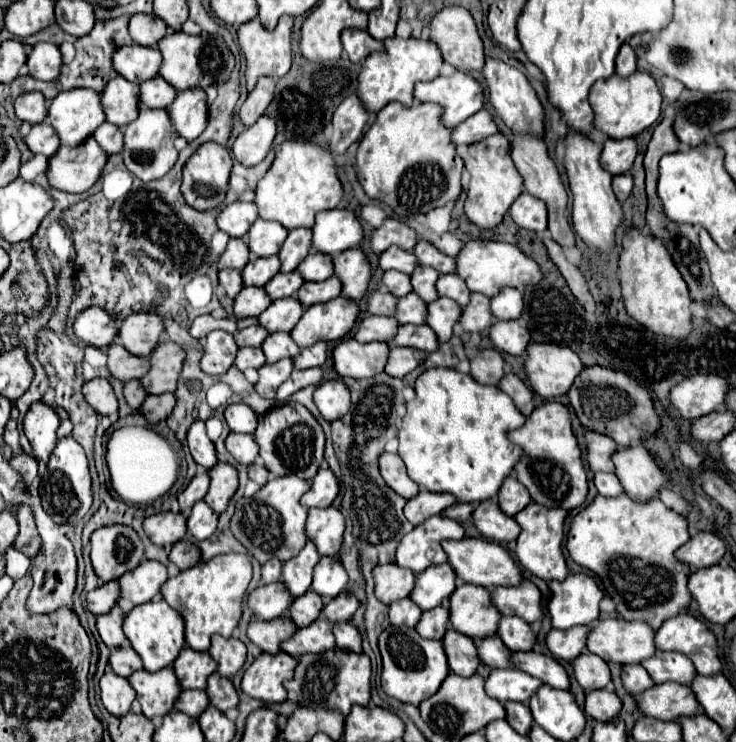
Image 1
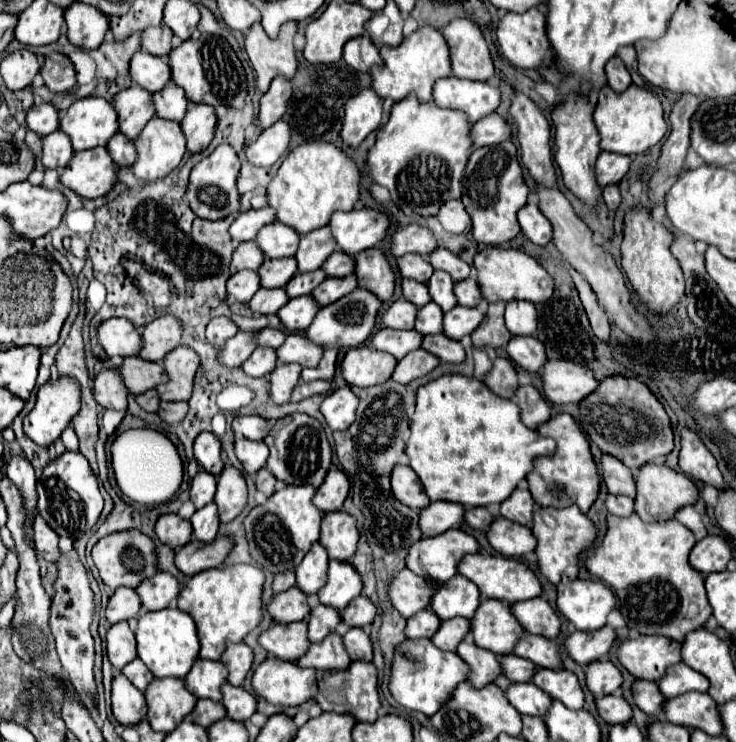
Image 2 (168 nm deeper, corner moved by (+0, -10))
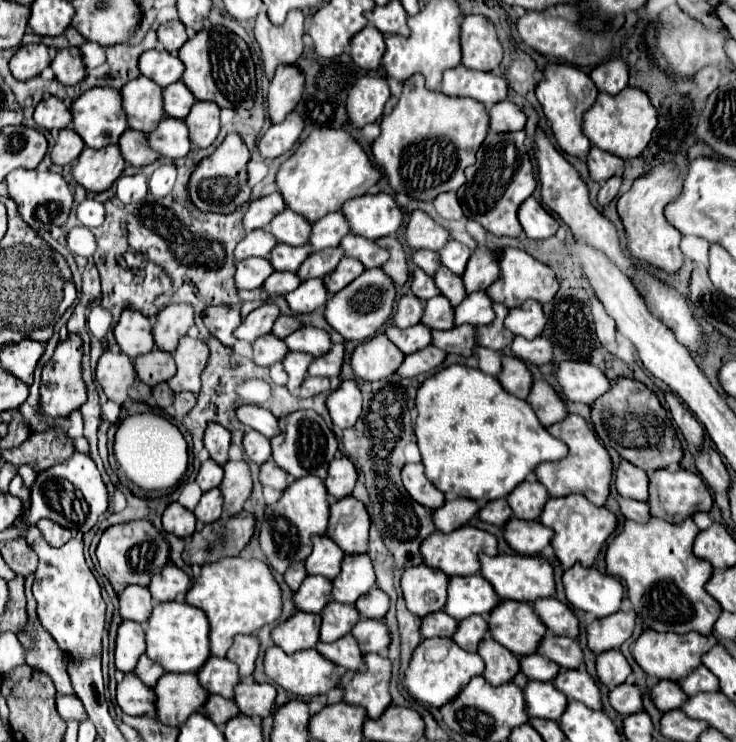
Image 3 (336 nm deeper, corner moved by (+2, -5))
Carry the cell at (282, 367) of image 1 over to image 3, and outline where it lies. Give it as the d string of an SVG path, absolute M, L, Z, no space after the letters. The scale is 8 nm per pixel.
M288 352L282 360L284 364L284 370L288 374L288 384L286 388L290 392L298 390L298 386L302 384L302 380L306 378L306 370L308 370L308 364L312 362L314 358L310 354L304 354L304 352Z

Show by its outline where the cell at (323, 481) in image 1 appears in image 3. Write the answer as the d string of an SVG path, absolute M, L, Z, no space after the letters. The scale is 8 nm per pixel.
M342 456L342 458L336 458L330 462L328 478L324 480L324 484L326 484L328 494L332 498L340 500L344 496L350 496L356 480L358 480L358 472L356 472L354 464L346 456Z

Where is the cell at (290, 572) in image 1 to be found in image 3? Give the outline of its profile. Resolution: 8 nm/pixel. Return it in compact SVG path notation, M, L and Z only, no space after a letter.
M314 536L312 544L314 544L314 550L304 560L306 572L310 576L320 574L328 580L334 580L336 574L340 572L340 562L344 558L344 552L338 546L334 546L334 542L328 536Z

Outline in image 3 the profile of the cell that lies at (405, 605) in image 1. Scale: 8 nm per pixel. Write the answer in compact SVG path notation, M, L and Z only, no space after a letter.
M430 612L422 618L420 634L422 638L434 638L434 636L452 636L458 622L450 618L446 612Z

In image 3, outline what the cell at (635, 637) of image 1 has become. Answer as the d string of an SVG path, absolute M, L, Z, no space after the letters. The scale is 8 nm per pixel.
M644 630L640 638L634 642L632 656L638 662L638 666L648 674L656 678L666 678L678 682L678 678L684 678L690 670L694 670L700 664L700 656L710 650L710 646L716 642L714 636L702 636L698 632L688 632L688 634L676 634L676 632L666 632L660 634L656 630Z

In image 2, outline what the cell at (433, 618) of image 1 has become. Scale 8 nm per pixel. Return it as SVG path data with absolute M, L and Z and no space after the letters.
M454 617L448 621L442 621L440 631L436 631L436 635L432 637L432 643L436 647L440 647L442 651L452 651L456 653L458 643L470 633L470 619L466 617Z

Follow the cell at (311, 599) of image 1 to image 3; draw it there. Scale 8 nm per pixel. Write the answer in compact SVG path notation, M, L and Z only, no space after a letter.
M328 602L322 610L322 628L320 628L320 640L322 642L334 642L348 634L352 626L358 622L358 612L350 604L340 602Z

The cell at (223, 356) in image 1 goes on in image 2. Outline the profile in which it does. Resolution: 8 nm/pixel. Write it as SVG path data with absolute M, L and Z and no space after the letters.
M238 331L236 337L228 339L226 345L220 349L220 363L228 367L240 367L244 359L258 347L256 335L258 331Z

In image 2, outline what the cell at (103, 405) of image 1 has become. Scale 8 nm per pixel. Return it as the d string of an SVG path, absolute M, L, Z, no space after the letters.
M102 369L94 379L94 399L104 409L126 411L128 389L120 377L118 369Z

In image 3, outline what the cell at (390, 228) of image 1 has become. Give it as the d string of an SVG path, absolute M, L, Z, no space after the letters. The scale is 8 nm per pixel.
M412 212L406 224L406 232L404 232L406 244L414 250L418 248L426 248L426 250L440 250L448 240L448 232L438 226L426 212Z

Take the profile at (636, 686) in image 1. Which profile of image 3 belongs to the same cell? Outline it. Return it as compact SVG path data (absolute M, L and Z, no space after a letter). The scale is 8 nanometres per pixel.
M658 680L652 688L650 688L650 698L654 702L654 706L660 712L668 712L668 710L676 710L686 702L686 694L680 690L678 682L672 680Z

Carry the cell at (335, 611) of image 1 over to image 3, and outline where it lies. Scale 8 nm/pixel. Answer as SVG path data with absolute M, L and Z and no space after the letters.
M372 586L370 592L358 598L354 606L362 618L384 618L384 614L388 612L388 604L390 598L378 586Z

